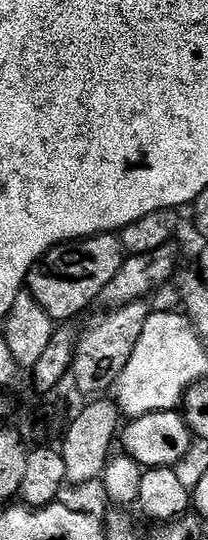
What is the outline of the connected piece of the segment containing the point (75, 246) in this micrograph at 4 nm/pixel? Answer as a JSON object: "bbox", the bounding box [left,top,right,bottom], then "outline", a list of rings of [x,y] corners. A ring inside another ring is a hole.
{"bbox":[25,233,127,323],"outline":[[[97,233],[94,237],[64,241],[55,249],[48,250],[30,268],[25,288],[55,323],[70,323],[73,317],[80,316],[93,301],[101,298],[104,287],[108,287],[111,279],[116,279],[127,256],[121,236],[114,233]]]}

